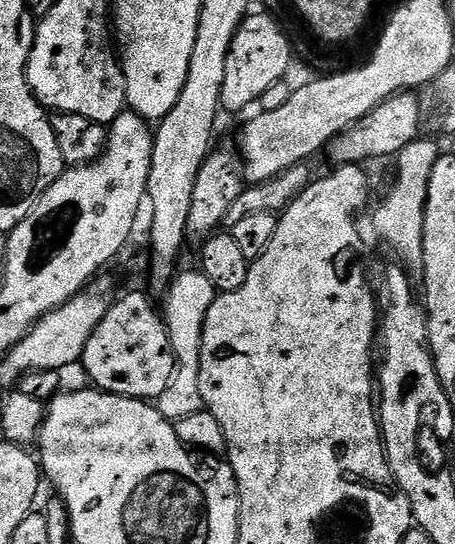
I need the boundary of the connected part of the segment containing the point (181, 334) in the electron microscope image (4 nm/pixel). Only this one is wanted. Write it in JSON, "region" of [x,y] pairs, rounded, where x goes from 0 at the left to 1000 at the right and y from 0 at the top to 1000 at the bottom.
{"region":[[[437,496],[424,500],[398,498],[369,528],[365,550],[356,559],[360,597],[374,614],[374,636],[382,643],[387,660],[387,686],[378,689],[374,710],[356,721],[349,735],[341,737],[341,750],[367,772],[380,776],[400,768],[418,768],[418,761],[451,756],[444,717],[440,715],[440,660],[444,658],[444,607],[453,592],[453,577],[462,563],[470,563],[479,531],[453,504]]]}

